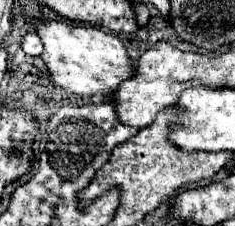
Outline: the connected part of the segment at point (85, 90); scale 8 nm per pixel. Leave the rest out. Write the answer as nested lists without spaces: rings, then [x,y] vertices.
[[[57,21],[41,25],[37,33],[45,45],[41,59],[47,63],[53,81],[75,95],[103,95],[105,99],[113,99],[117,87],[135,75],[133,59],[127,55],[127,49],[121,39],[113,33],[105,33],[95,27],[75,27]]]

